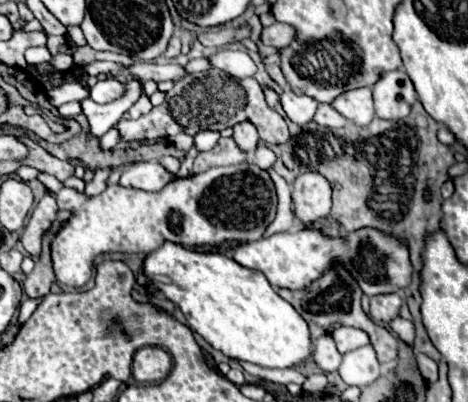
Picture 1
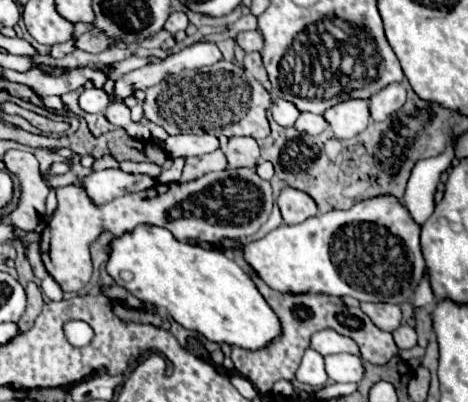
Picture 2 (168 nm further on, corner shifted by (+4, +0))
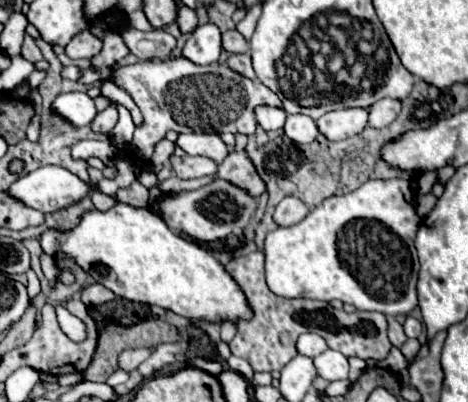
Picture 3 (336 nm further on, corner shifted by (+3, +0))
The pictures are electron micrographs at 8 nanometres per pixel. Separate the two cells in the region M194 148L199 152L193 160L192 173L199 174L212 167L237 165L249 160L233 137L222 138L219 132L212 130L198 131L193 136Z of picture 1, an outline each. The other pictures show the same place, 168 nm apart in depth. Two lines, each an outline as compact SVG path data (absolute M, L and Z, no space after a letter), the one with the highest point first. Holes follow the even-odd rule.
M212 130L198 131L197 134L193 136L194 138L194 148L200 152L206 152L212 150L216 147L218 139L221 137L219 132Z
M220 137L215 148L200 152L193 160L192 173L199 174L212 167L237 165L249 160L249 156L242 152L233 137Z

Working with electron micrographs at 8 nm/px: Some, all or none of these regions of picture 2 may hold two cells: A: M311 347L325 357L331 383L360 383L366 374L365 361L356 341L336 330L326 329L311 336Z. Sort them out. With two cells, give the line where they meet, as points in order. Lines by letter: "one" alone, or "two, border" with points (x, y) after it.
A: two, border (358, 353), (340, 352), (329, 354), (325, 357)

